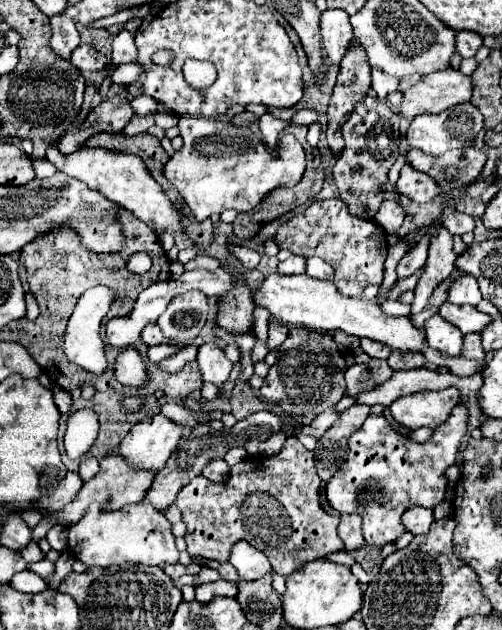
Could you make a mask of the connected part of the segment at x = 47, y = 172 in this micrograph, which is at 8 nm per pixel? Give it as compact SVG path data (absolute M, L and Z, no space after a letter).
M34 160L34 170L36 170L36 178L50 178L54 176L58 170L46 162L46 160Z

